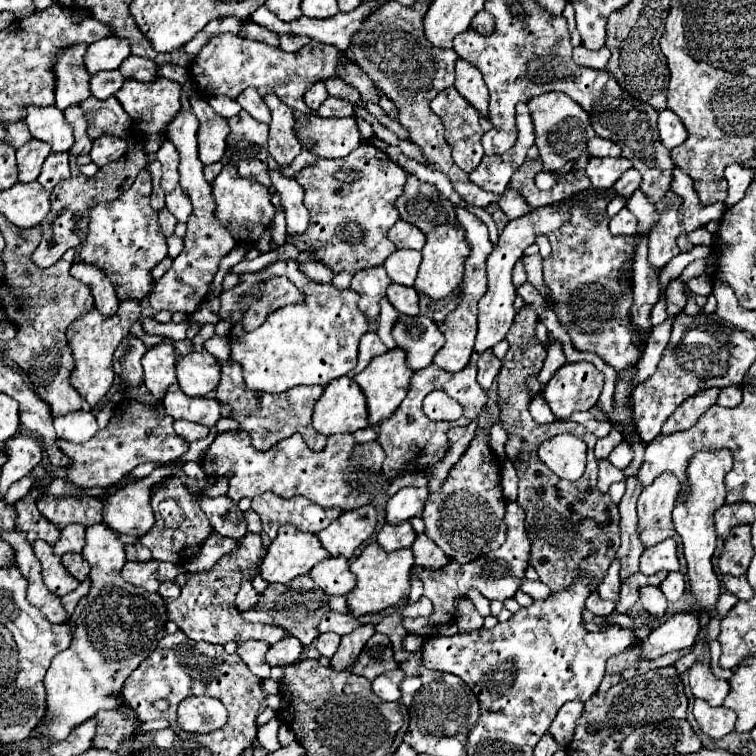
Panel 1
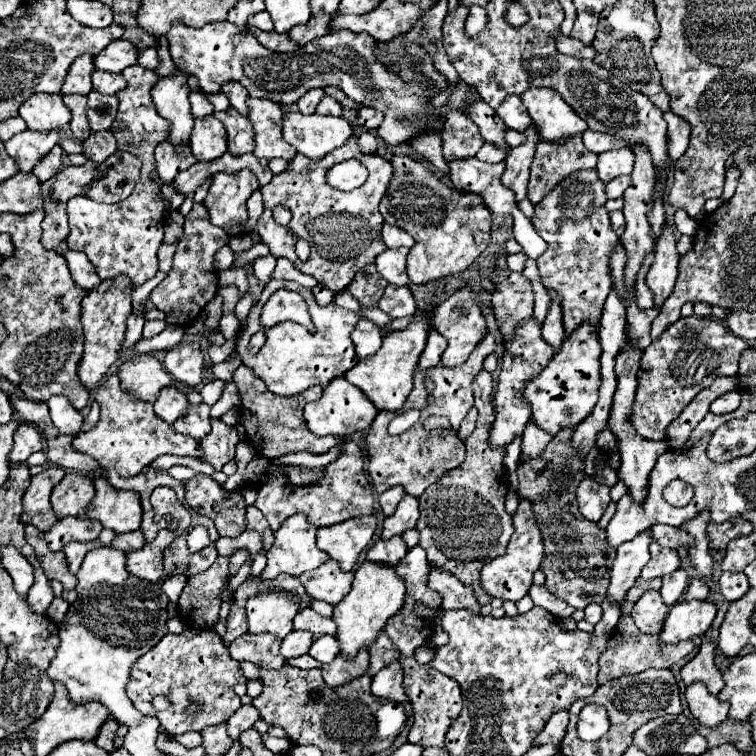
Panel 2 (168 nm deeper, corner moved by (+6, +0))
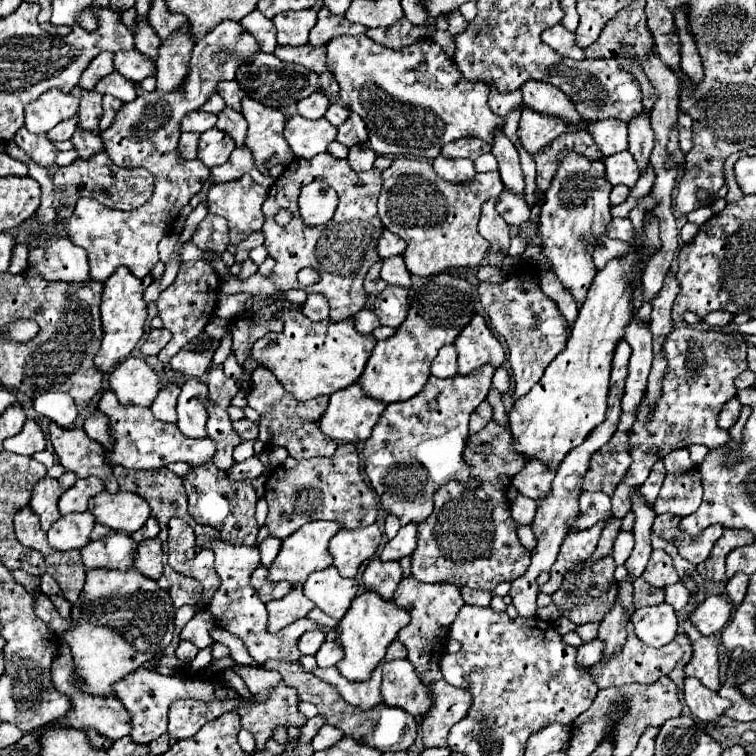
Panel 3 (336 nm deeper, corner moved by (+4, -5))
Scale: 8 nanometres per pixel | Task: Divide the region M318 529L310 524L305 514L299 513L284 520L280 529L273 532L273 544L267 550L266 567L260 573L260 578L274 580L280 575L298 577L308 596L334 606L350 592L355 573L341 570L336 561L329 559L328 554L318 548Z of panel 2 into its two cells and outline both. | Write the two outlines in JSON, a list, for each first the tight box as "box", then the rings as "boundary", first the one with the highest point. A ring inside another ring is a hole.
[{"box":[260,514,329,580],"boundary":[[[296,514],[284,520],[280,529],[273,532],[273,544],[267,550],[267,563],[260,578],[264,580],[274,580],[280,575],[290,575],[300,577],[302,573],[315,570],[324,562],[329,560],[328,554],[320,550],[317,546],[318,527],[310,524],[305,514]]]},{"box":[298,559,354,606],"boundary":[[[329,559],[315,570],[302,573],[298,580],[312,599],[334,606],[350,592],[354,577],[353,571],[341,570],[336,561]]]}]

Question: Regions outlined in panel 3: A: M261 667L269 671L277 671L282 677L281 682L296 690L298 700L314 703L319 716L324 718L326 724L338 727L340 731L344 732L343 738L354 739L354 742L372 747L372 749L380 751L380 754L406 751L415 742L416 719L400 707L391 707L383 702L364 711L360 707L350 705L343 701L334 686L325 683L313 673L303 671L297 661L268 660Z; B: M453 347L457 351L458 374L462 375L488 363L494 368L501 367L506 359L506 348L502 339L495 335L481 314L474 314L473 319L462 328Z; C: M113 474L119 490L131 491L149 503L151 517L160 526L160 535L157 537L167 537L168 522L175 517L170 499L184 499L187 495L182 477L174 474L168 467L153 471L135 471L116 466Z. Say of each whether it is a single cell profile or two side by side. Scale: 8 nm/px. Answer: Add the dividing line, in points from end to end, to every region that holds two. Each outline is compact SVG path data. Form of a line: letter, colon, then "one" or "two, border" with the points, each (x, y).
A: one
B: one
C: one

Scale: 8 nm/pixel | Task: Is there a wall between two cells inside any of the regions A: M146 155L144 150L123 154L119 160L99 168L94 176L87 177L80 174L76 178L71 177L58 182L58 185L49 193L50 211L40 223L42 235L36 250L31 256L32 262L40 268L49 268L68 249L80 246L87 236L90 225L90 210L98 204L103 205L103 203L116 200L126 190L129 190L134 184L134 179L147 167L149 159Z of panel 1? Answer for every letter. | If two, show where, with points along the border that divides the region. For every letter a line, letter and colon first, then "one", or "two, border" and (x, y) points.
A: one

